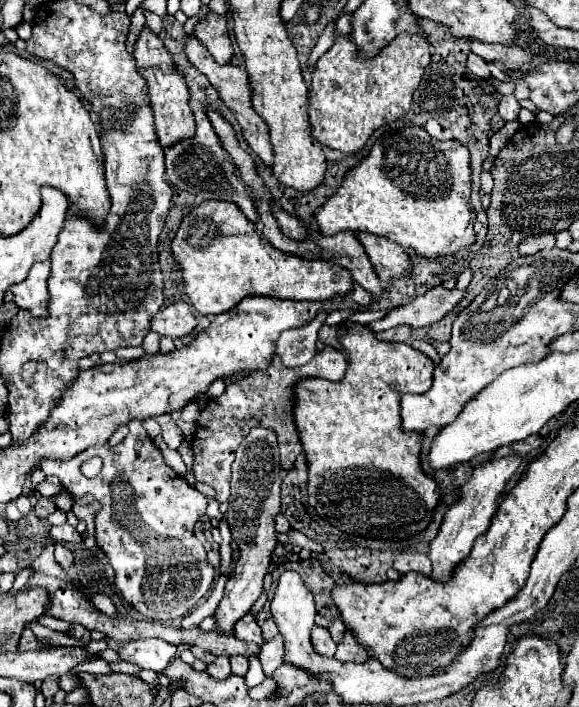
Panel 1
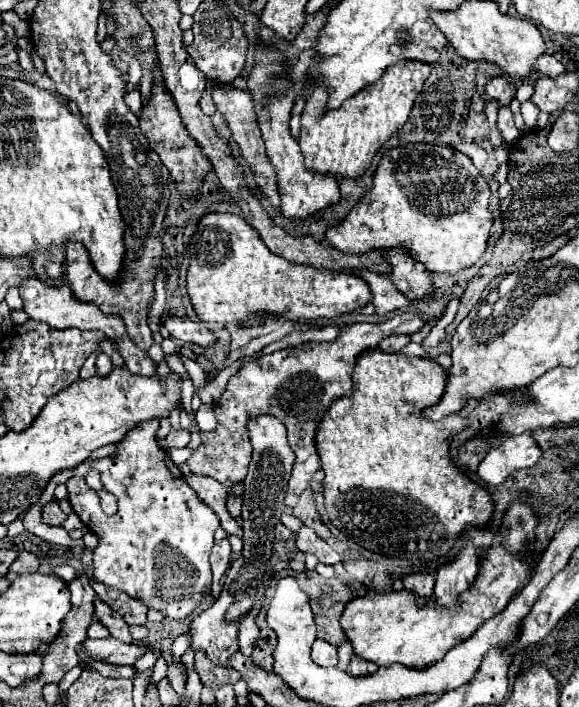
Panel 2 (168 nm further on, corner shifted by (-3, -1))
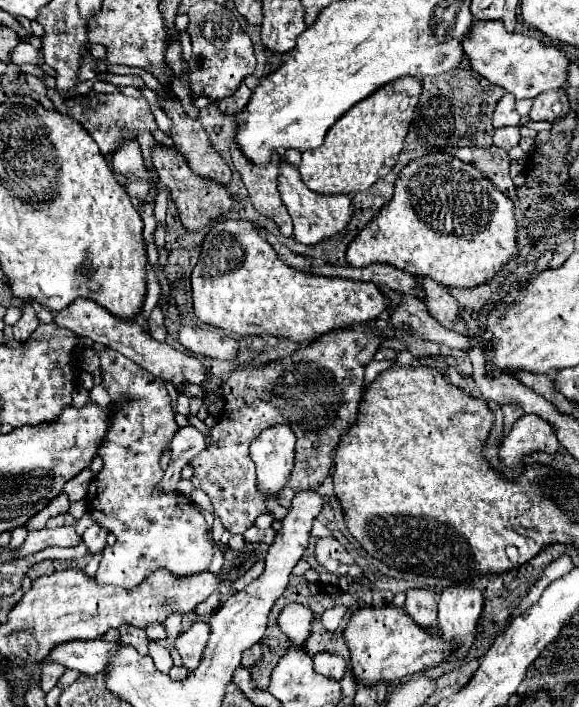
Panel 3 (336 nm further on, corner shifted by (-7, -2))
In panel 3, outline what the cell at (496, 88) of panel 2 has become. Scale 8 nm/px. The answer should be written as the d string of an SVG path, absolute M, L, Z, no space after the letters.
M505 93L501 97L501 101L497 101L495 113L493 113L493 125L501 127L501 125L519 125L519 115L515 111L515 97Z

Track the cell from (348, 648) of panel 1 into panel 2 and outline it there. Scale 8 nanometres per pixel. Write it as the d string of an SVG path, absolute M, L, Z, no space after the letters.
M353 656L347 672L349 672L349 676L355 676L355 678L357 676L365 676L365 674L375 674L377 672L377 664L367 662L367 660L361 660L359 656Z

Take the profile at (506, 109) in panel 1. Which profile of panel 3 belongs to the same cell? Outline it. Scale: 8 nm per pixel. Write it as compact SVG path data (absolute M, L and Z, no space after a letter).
M509 125L509 127L499 127L495 129L495 135L493 135L493 141L497 147L503 147L503 149L511 149L519 143L519 127L517 125Z

